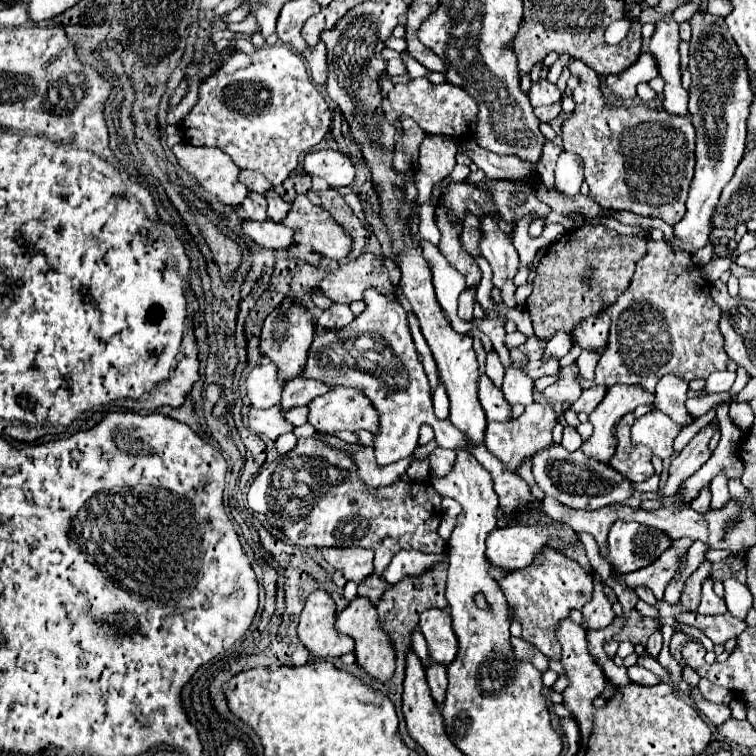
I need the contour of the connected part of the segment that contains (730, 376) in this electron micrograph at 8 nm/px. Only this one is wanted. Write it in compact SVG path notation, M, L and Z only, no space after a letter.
M727 370L715 372L715 374L711 374L711 376L707 378L705 390L711 392L711 394L713 394L713 392L727 392L727 390L731 390L733 382L735 382L735 372L727 372Z

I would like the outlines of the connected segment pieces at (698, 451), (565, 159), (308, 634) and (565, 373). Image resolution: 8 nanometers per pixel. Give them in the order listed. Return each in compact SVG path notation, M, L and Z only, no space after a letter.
M707 424L705 428L701 428L701 432L685 446L685 450L673 458L671 466L669 466L669 480L665 484L663 492L665 496L673 496L679 488L679 484L683 480L687 480L695 470L701 468L701 464L705 464L709 458L711 458L711 452L707 448L711 436L717 432L717 428L713 424Z
M561 152L555 166L555 188L567 196L575 196L583 182L583 162L573 152Z
M325 590L309 594L297 632L305 648L317 658L337 658L355 650L355 640L335 630L335 602Z
M569 364L565 368L559 368L557 372L557 382L545 388L545 396L549 400L553 400L555 404L563 404L563 402L575 402L581 396L581 386L577 382L579 378L579 370L577 364Z

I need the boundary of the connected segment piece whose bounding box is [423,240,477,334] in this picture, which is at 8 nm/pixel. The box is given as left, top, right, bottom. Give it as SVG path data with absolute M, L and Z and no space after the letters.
M423 240L423 254L427 256L427 260L433 268L433 284L435 284L437 300L439 300L441 308L445 310L453 329L463 334L468 334L471 330L476 329L477 325L474 320L466 322L457 315L457 298L459 298L461 290L465 288L463 274L459 274L445 260L445 256L433 244L429 244L425 240Z

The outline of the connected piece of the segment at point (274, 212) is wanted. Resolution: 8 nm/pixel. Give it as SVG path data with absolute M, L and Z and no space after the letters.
M269 192L265 198L267 198L267 202L269 202L269 210L267 210L267 212L269 212L269 218L275 220L277 224L283 222L283 218L285 218L285 216L289 214L289 210L291 210L291 204L283 202L277 192Z

